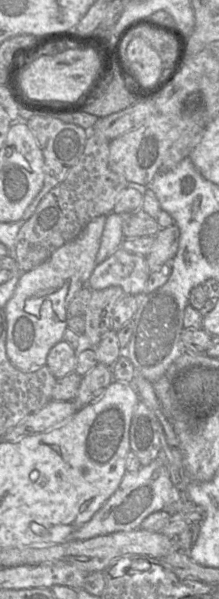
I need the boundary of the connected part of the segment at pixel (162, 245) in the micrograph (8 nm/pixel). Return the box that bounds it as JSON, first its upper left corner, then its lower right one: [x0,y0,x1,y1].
[145,225,180,273]

